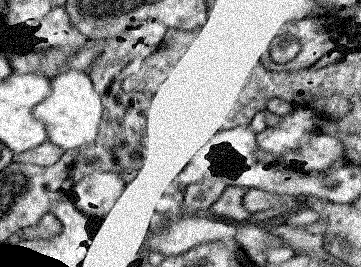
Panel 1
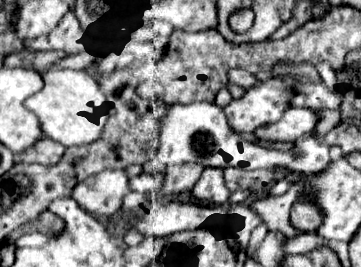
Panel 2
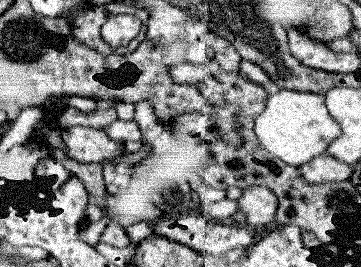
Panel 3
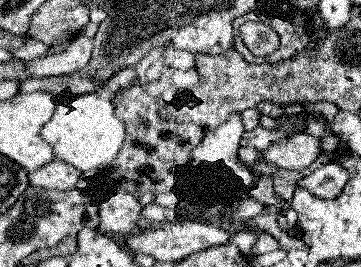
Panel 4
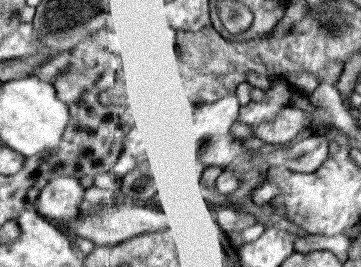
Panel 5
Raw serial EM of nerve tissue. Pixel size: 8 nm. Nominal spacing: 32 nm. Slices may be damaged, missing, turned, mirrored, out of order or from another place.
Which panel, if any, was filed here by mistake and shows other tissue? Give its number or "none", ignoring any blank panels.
none

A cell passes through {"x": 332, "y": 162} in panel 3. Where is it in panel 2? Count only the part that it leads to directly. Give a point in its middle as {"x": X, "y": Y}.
{"x": 47, "y": 152}

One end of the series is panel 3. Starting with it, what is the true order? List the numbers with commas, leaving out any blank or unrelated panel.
3, 4, 5, 1, 2

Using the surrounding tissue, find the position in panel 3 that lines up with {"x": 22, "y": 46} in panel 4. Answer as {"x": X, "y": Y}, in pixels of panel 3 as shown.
{"x": 356, "y": 42}

